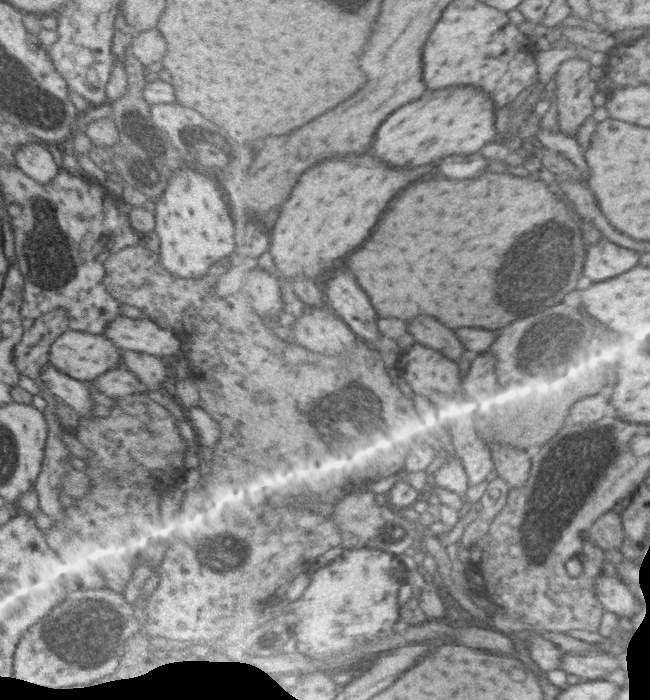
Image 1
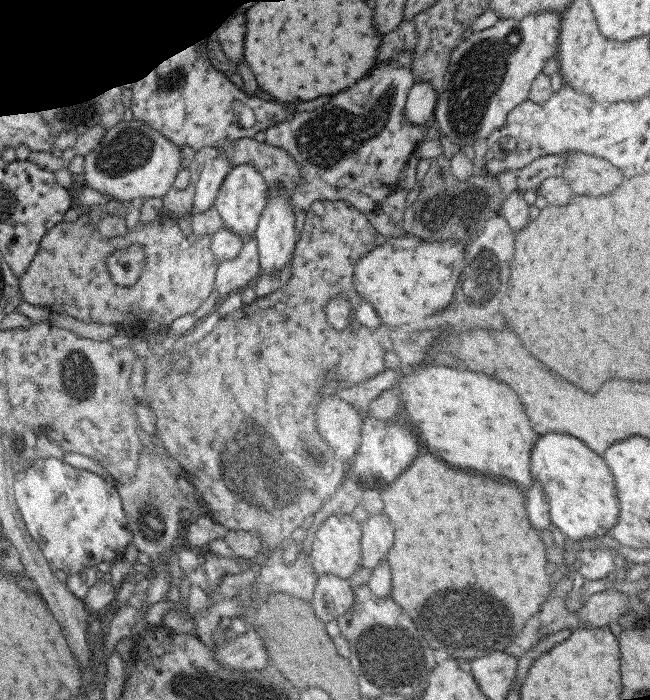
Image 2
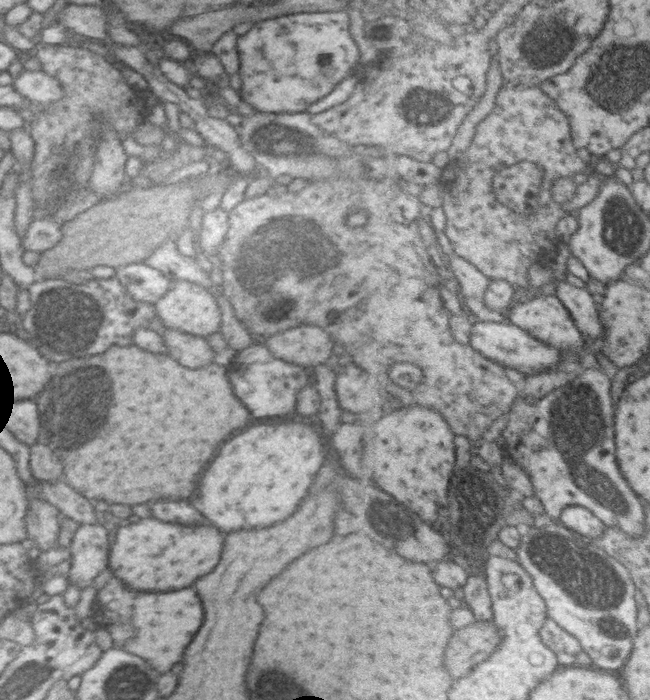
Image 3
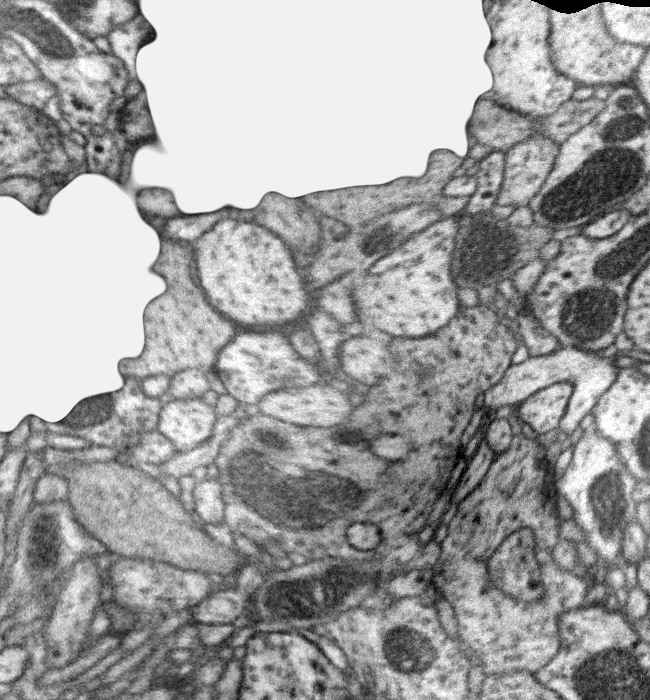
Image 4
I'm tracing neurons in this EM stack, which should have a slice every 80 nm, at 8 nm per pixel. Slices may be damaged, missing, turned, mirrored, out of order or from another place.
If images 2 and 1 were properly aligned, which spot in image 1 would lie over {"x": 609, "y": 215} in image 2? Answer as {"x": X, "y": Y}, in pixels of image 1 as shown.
{"x": 182, "y": 6}

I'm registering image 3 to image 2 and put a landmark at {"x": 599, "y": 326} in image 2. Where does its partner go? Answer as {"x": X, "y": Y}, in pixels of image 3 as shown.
{"x": 314, "y": 620}

